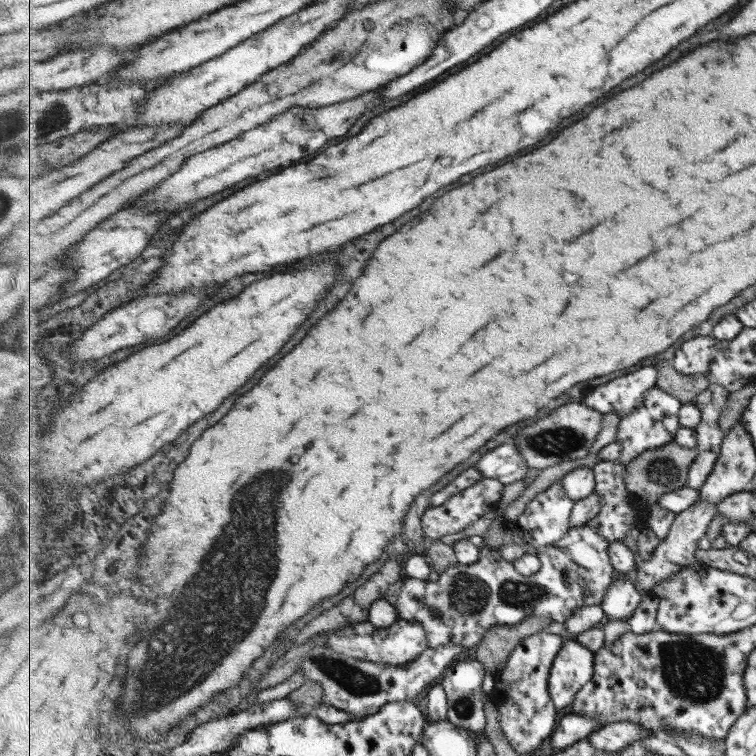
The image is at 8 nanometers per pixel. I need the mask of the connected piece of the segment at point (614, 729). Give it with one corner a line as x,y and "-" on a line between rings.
617,722
617,724
609,724
601,730
595,730
589,737
595,748
616,754
616,752
622,752
631,746
631,742
637,742
637,740
642,740
642,738
653,734
655,732
643,728
635,722

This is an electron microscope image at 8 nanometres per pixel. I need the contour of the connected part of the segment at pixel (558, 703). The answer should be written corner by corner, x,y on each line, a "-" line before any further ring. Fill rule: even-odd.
574,639
566,641
550,674
550,693
555,707
573,706
578,692
595,676
594,652

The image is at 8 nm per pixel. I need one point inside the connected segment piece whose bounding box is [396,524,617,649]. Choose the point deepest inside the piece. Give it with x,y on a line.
467,600

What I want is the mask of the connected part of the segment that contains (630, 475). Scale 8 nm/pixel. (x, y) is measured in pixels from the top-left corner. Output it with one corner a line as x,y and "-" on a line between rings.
677,442
667,443
655,449
647,449
634,462
626,466
625,478
628,480
629,492
641,499
646,506
657,504
661,495
685,487
685,483
688,483
691,465
697,455
696,450
685,449

